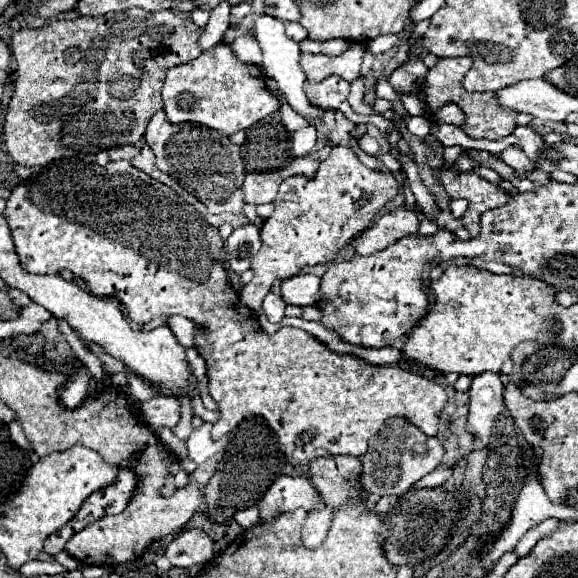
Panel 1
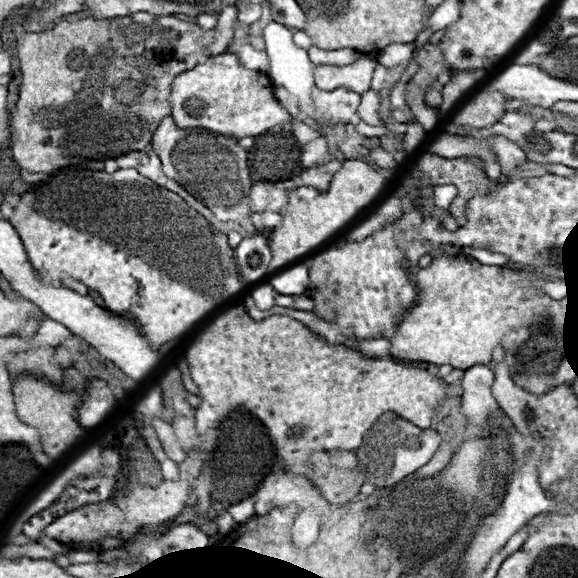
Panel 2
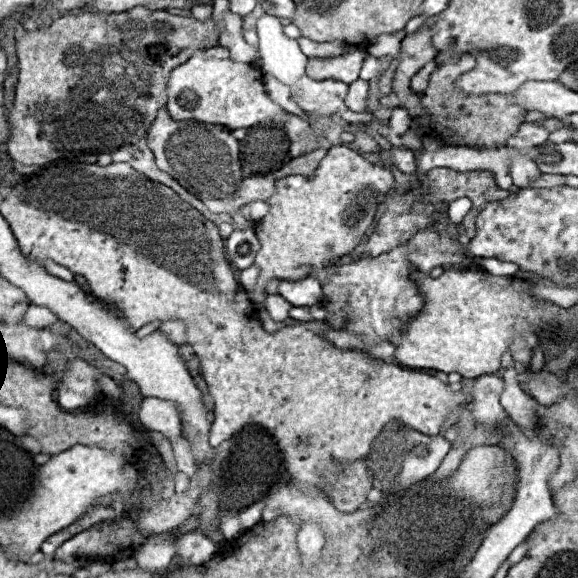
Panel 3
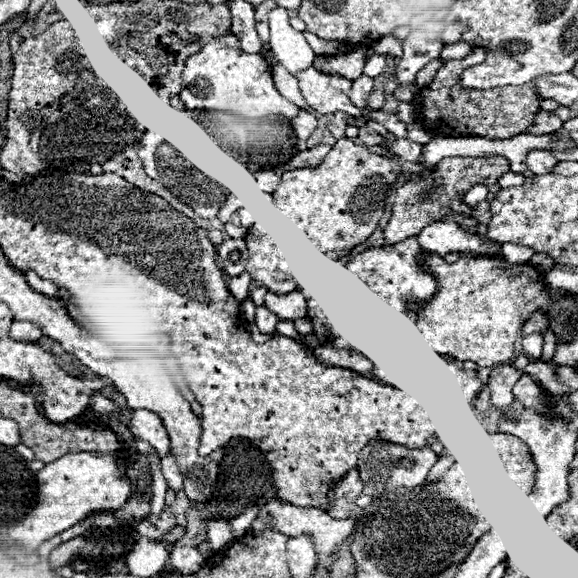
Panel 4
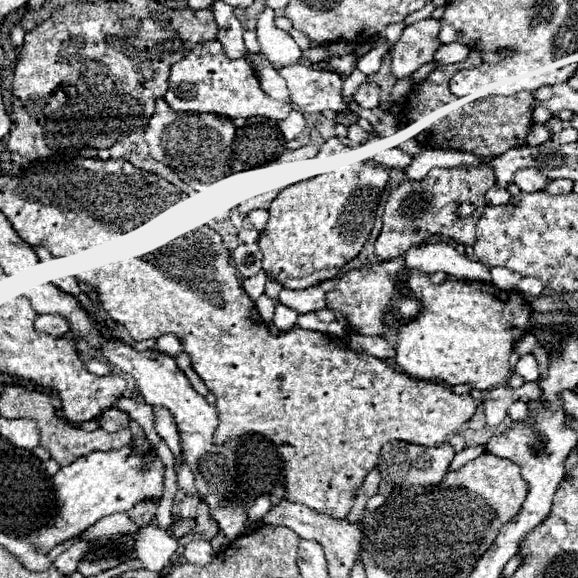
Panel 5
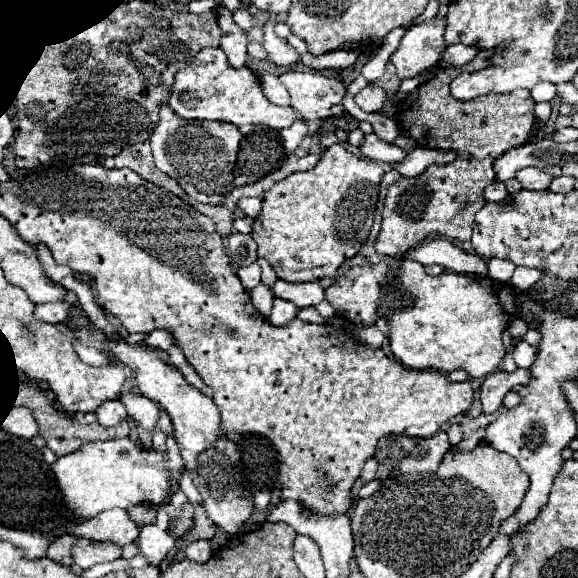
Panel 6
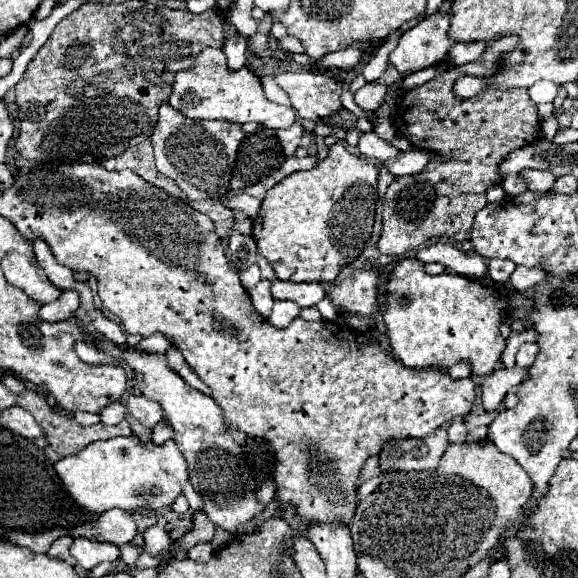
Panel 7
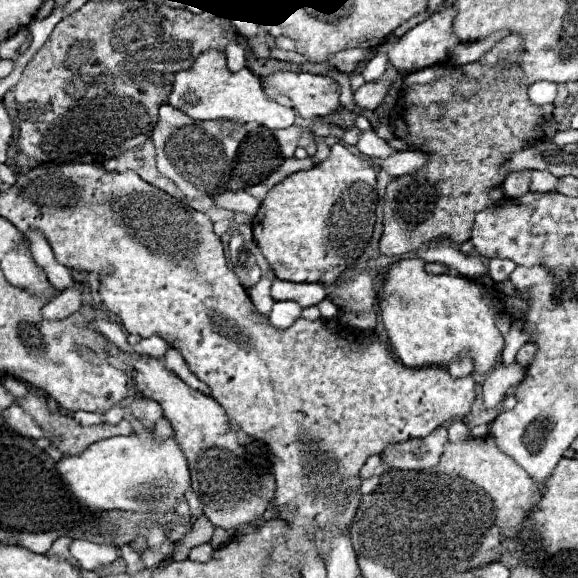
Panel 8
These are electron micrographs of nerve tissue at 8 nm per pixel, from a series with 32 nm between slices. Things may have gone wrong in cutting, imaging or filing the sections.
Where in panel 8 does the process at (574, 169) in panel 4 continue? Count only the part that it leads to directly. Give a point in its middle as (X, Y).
(570, 186)

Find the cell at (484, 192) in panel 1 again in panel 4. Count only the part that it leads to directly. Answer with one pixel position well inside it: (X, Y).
(427, 197)

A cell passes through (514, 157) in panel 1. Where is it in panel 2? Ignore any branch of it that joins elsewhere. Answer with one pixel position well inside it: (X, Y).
(509, 154)

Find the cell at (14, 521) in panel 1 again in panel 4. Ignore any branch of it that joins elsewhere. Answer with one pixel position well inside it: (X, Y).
(81, 484)

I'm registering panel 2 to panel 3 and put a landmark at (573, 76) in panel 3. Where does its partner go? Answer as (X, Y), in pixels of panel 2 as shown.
(559, 62)

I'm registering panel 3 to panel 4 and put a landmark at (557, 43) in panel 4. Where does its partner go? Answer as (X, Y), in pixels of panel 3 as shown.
(548, 50)

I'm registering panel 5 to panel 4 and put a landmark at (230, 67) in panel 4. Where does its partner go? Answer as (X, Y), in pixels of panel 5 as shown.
(214, 72)

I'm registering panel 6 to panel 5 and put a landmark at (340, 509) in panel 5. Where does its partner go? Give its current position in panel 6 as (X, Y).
(335, 499)

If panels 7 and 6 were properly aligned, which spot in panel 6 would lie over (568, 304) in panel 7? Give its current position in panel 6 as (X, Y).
(568, 304)

